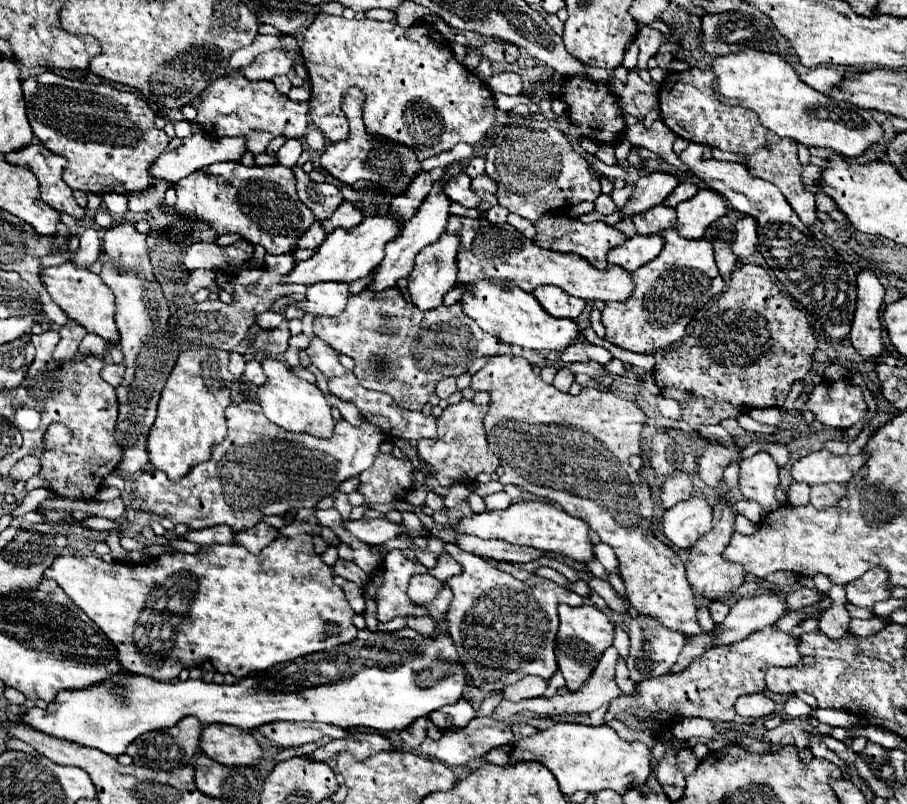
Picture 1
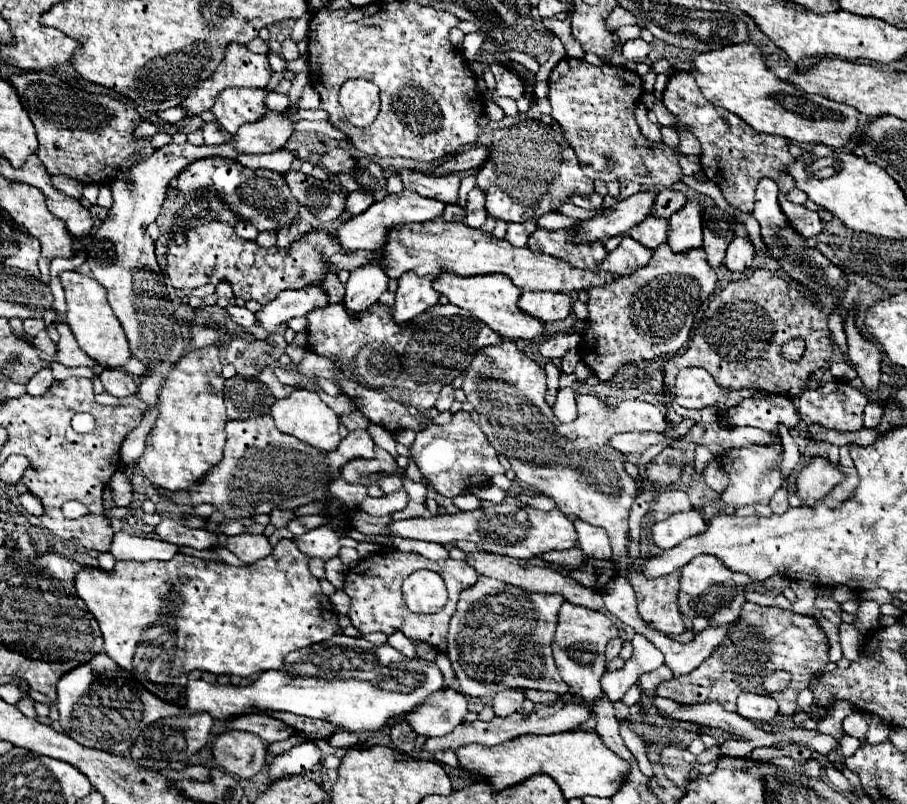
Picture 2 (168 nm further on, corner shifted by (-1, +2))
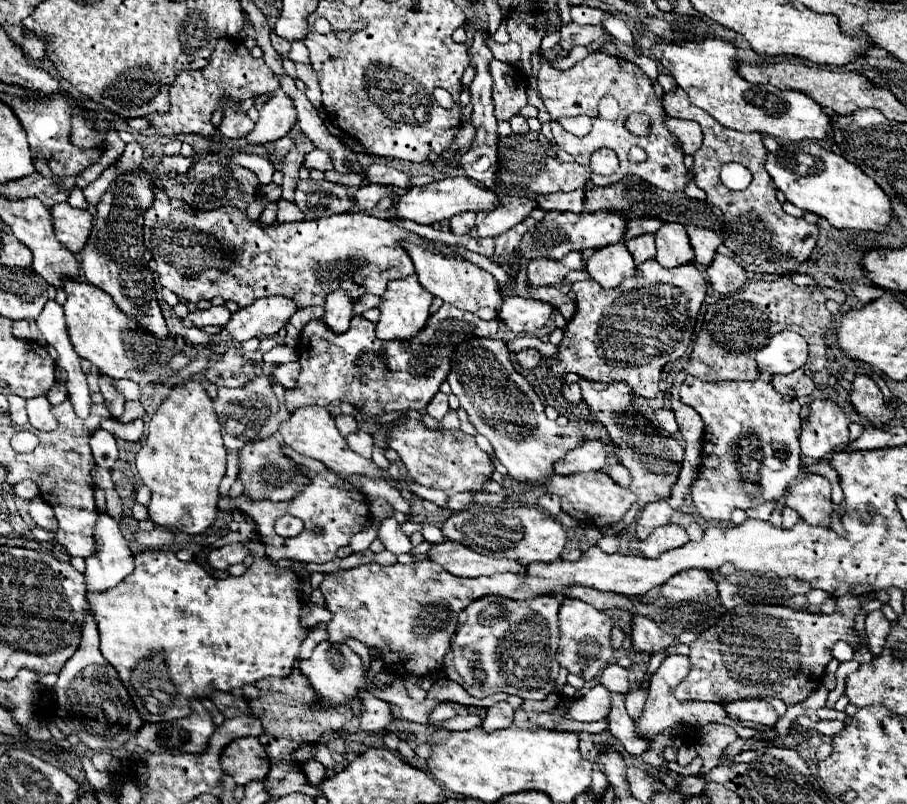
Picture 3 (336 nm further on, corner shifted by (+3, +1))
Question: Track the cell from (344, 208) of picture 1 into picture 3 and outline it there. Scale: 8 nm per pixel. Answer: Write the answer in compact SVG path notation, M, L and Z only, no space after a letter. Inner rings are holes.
M365 185L355 193L355 207L357 209L373 209L377 205L377 201L381 201L383 197L389 197L393 203L395 199L399 199L389 187L385 185Z

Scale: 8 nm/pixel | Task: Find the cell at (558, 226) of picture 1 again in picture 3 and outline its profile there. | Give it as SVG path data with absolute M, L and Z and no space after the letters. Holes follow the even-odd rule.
M569 253L561 261L553 259L533 259L527 265L527 285L531 287L543 287L543 285L559 285L563 277L573 269L585 269L581 261L581 253Z

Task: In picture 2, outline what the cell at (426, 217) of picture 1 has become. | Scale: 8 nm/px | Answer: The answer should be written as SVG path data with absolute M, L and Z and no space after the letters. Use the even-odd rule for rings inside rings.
M377 254L377 260L369 262L367 266L353 270L345 284L347 292L345 292L343 302L351 314L367 310L387 290L389 278L387 278L379 258L381 258L381 254Z

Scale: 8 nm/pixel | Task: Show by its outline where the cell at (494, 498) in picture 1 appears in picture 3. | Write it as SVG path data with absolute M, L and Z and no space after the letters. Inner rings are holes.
M305 407L305 409L299 409L299 411L291 413L291 419L281 425L279 435L281 435L281 439L283 439L291 449L295 449L297 453L301 453L301 455L305 455L305 457L311 457L311 459L321 461L327 469L331 469L333 473L341 475L343 479L347 479L347 477L351 477L351 475L357 475L357 477L371 477L371 479L395 481L395 483L397 483L395 487L397 487L399 491L407 489L407 491L411 491L413 495L417 495L417 497L421 497L421 499L433 501L437 507L443 507L443 505L447 503L447 495L445 495L443 491L427 489L427 487L417 485L417 483L403 485L403 483L401 483L401 469L399 469L395 463L391 463L387 469L381 469L381 467L377 467L371 459L365 459L365 457L353 453L353 451L347 447L345 437L337 431L333 417L331 417L329 411L323 409L323 407Z

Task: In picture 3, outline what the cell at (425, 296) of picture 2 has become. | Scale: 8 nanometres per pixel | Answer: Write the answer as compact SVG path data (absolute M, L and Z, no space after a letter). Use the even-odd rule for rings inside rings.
M409 275L405 279L391 281L387 285L385 297L381 297L381 303L379 303L381 317L375 327L377 337L383 341L393 341L393 339L409 341L411 337L417 335L417 331L421 331L425 327L425 323L429 319L431 301L433 301L433 295L421 287L421 283L417 281L417 275Z

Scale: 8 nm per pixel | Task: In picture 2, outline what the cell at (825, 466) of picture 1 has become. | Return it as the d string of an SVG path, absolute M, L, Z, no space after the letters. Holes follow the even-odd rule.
M821 456L811 458L811 462L805 464L795 476L797 494L805 500L807 506L813 506L843 480L845 474L839 470L839 466L831 464L827 458Z

